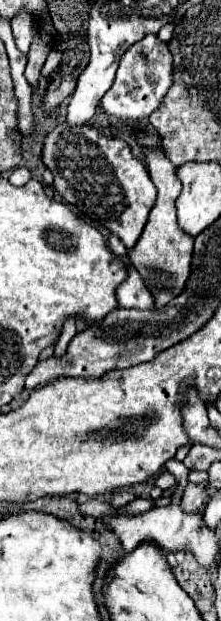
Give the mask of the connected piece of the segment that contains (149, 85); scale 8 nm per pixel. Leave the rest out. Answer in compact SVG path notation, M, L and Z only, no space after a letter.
M149 35L139 43L131 45L127 53L121 57L115 83L103 95L101 107L105 109L105 113L115 115L121 121L141 123L161 105L161 99L171 87L171 73L173 73L173 61L167 43L161 43L155 35Z

